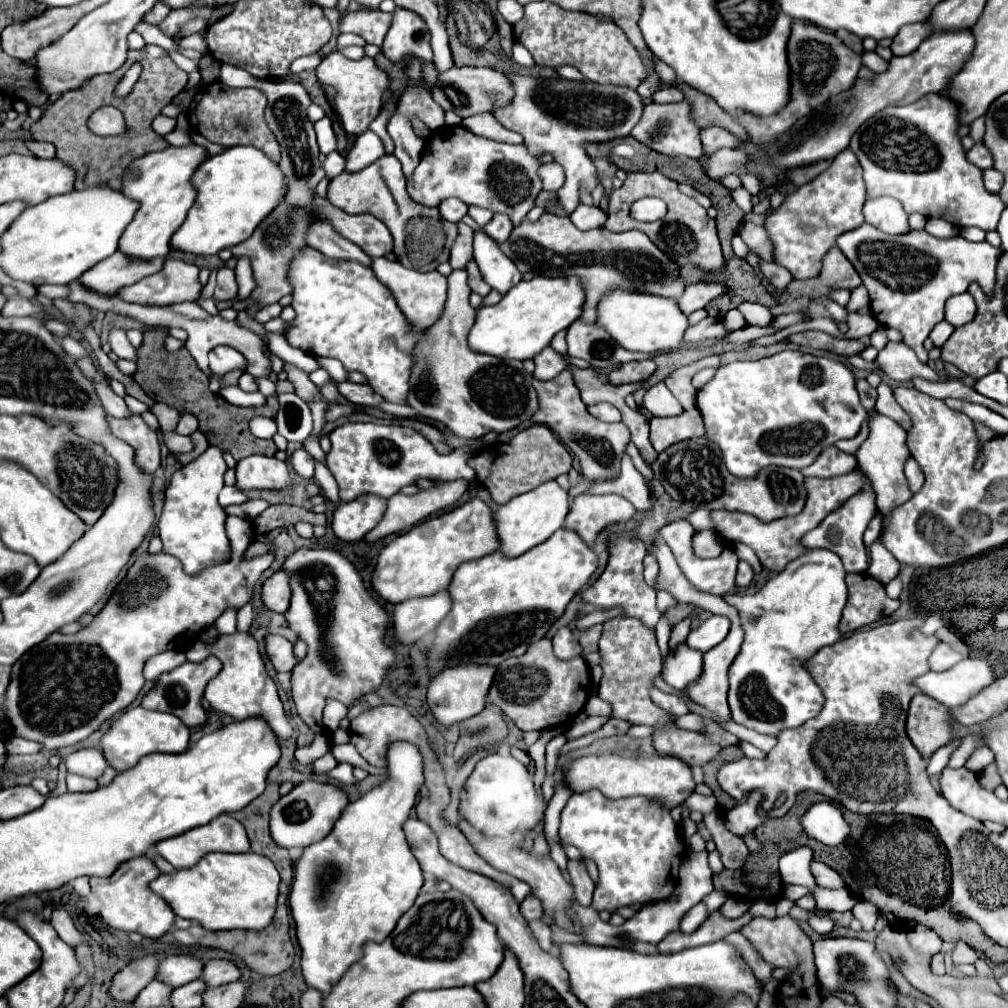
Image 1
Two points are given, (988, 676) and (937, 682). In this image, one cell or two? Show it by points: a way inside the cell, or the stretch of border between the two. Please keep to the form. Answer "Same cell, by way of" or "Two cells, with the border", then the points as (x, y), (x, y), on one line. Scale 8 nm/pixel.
Same cell, by way of (962, 682)

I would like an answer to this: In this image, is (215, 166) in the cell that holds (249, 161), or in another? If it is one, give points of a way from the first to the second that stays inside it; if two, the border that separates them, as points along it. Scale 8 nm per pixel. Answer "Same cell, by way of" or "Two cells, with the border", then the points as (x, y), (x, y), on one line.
Same cell, by way of (236, 166)

